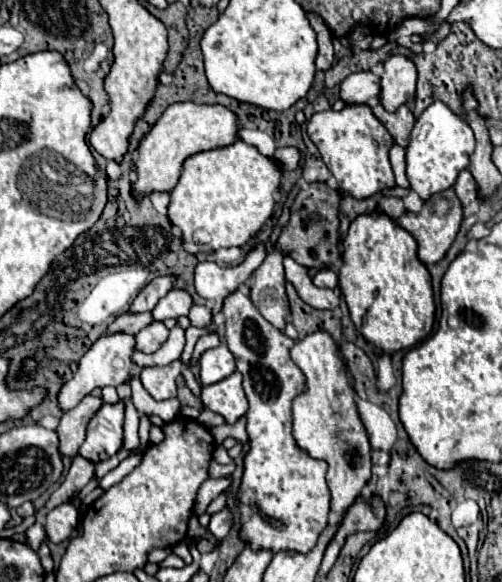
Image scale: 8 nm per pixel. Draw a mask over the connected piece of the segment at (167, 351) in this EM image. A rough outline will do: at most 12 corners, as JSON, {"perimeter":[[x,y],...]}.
{"perimeter":[[172,328],[170,338],[154,354],[134,350],[140,368],[166,366],[184,350],[184,330]]}

